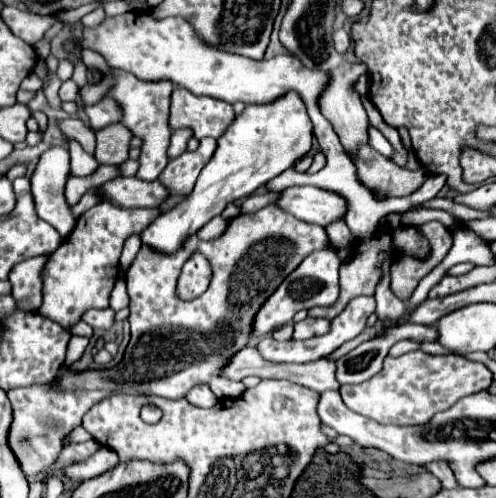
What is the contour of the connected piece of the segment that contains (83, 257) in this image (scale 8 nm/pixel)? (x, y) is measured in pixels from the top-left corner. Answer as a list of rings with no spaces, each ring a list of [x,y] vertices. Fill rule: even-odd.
[[[99,202],[77,218],[73,232],[49,256],[43,266],[43,304],[39,314],[71,328],[85,310],[107,308],[109,294],[119,274],[119,256],[129,236],[139,234],[159,216],[159,208],[117,208],[111,202]]]

